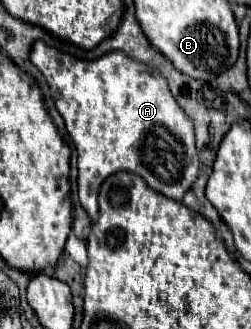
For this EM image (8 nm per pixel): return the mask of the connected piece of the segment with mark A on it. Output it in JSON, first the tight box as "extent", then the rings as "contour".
{"extent":[31,40,199,222],"contour":[[[37,40],[33,44],[31,62],[43,72],[51,88],[55,106],[59,114],[63,116],[67,132],[77,148],[79,202],[87,210],[93,222],[97,220],[97,194],[99,194],[101,182],[107,176],[121,172],[121,170],[141,176],[153,190],[169,196],[171,200],[183,198],[183,194],[191,188],[191,184],[195,182],[199,174],[199,158],[195,150],[193,122],[179,108],[177,100],[173,98],[167,86],[167,80],[157,70],[125,56],[125,52],[107,52],[101,58],[91,60],[91,62],[75,60],[69,54],[47,46],[43,40]]]}

